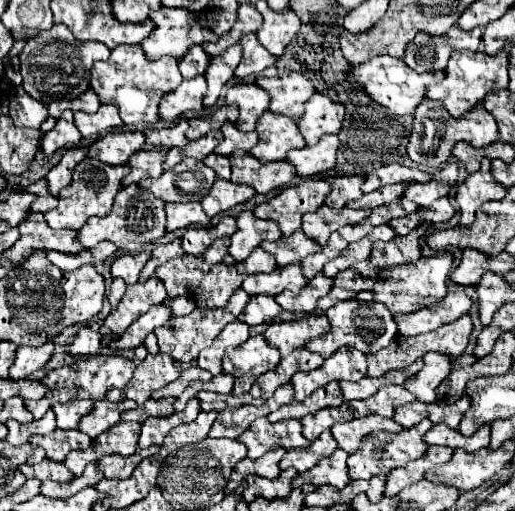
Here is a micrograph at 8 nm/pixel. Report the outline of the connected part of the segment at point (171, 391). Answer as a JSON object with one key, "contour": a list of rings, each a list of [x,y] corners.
{"contour":[[[180,378],[176,380],[176,382],[172,382],[170,386],[166,386],[166,388],[162,388],[162,390],[156,390],[156,392],[152,392],[152,398],[162,398],[162,396],[178,396],[184,388],[186,388],[188,384],[182,384],[180,382]]]}

